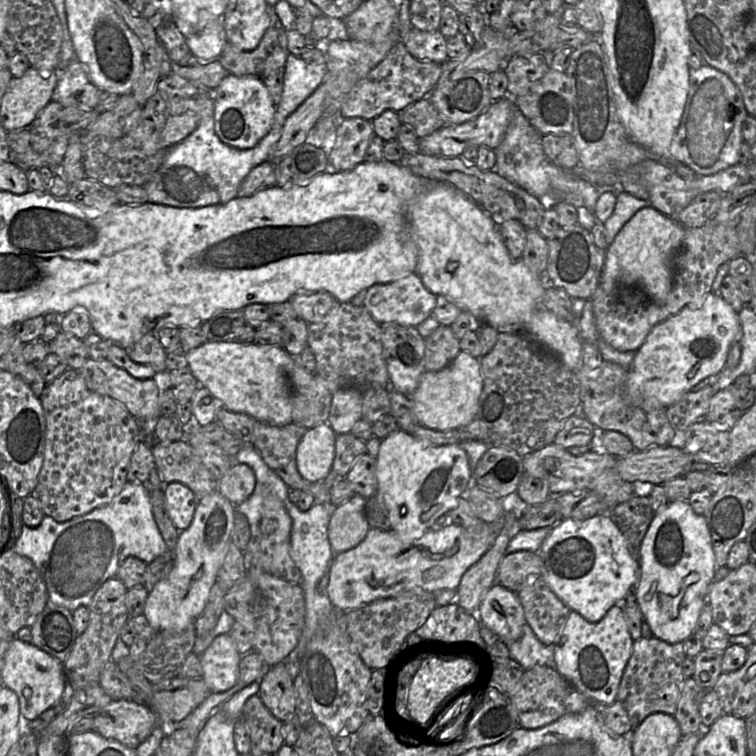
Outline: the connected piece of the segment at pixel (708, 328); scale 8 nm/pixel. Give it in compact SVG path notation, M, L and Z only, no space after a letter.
M711 291L702 304L690 303L650 330L627 370L627 391L637 389L645 397L655 398L662 406L669 407L698 382L720 373L726 366L731 345L740 339L738 313Z

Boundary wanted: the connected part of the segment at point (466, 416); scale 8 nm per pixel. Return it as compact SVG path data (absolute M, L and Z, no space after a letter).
M460 351L445 368L436 372L424 372L417 388L410 395L413 412L418 423L426 428L448 431L457 430L477 418L479 399L483 389L479 358Z

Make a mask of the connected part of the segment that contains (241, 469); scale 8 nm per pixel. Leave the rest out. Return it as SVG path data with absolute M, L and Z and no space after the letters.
M235 462L218 480L218 490L235 506L248 498L256 485L253 469L247 464Z

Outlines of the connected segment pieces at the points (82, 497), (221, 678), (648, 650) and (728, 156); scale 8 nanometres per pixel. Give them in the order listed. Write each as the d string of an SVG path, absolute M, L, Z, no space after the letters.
M68 368L59 377L48 383L44 388L41 396L39 396L45 415L45 446L44 460L38 477L38 483L34 489L34 494L40 501L42 510L46 516L49 516L57 522L69 521L75 517L83 516L92 510L102 507L113 500L128 482L128 470L132 454L142 439L142 431L140 422L129 412L127 407L120 401L107 396L96 393L88 388L79 369Z
M229 633L216 637L200 655L202 679L211 693L227 691L240 681L241 658Z
M654 636L640 637L634 641L617 694L617 700L622 702L628 713L632 729L652 713L675 714L686 678L683 672L686 656L684 642L671 644Z
M703 64L700 68L689 69L689 91L681 117L669 149L672 158L688 166L699 175L712 175L739 163L742 136L742 123L748 115L742 94L728 75Z

